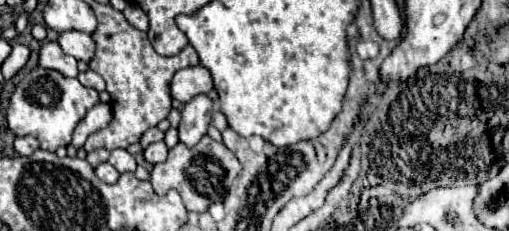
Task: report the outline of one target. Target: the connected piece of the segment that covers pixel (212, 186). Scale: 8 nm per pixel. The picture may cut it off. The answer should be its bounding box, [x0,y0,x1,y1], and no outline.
[151,136,241,212]

